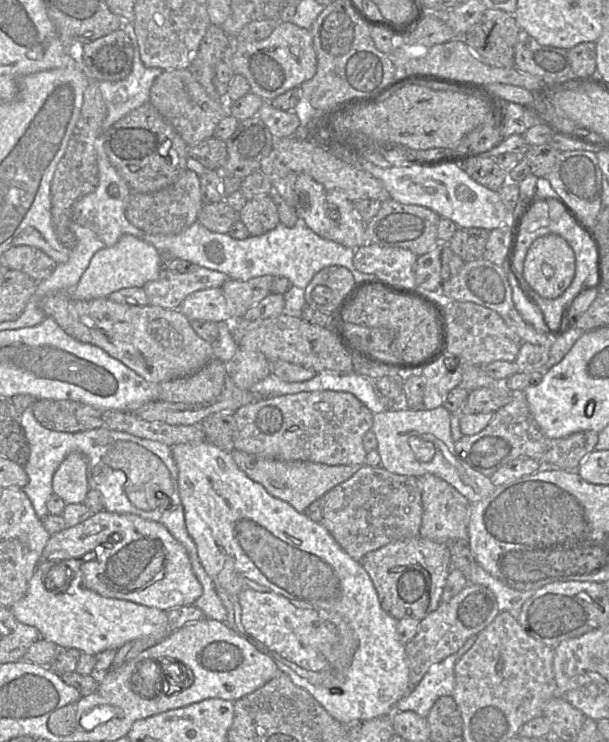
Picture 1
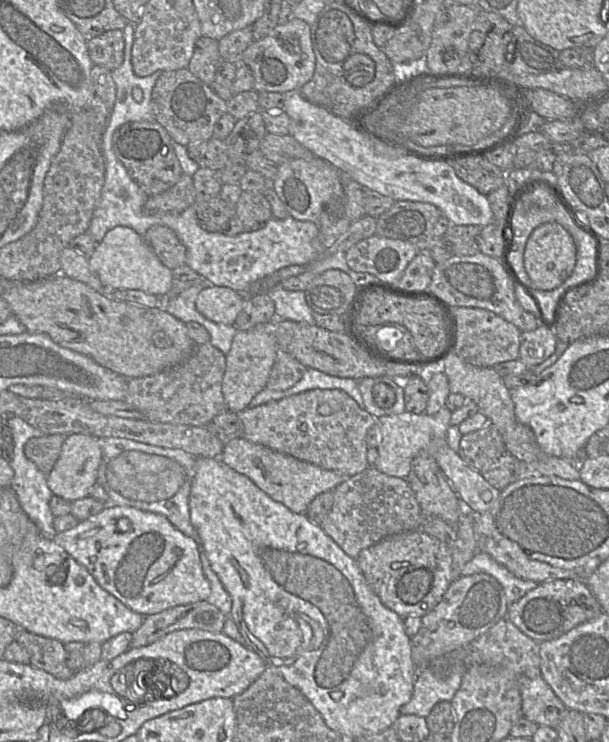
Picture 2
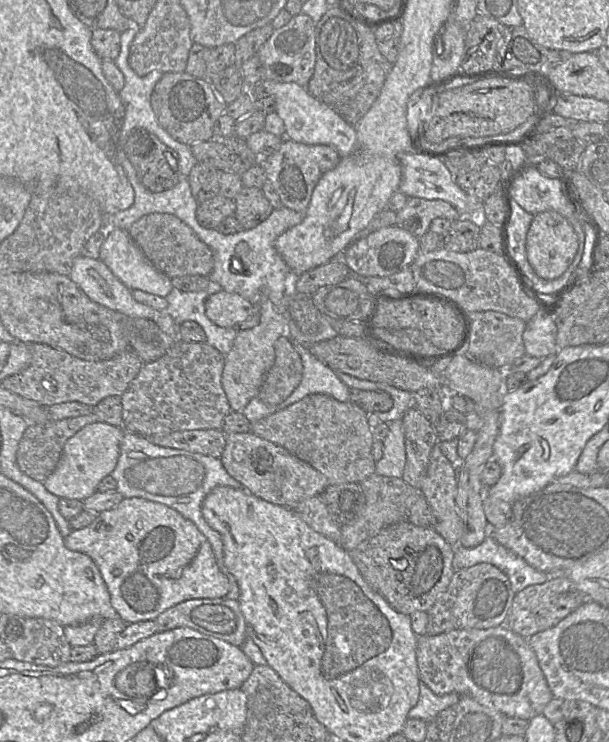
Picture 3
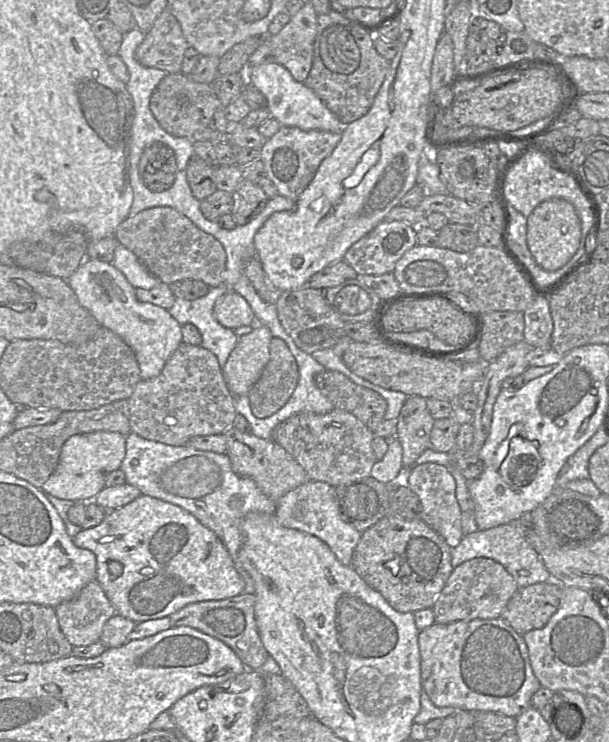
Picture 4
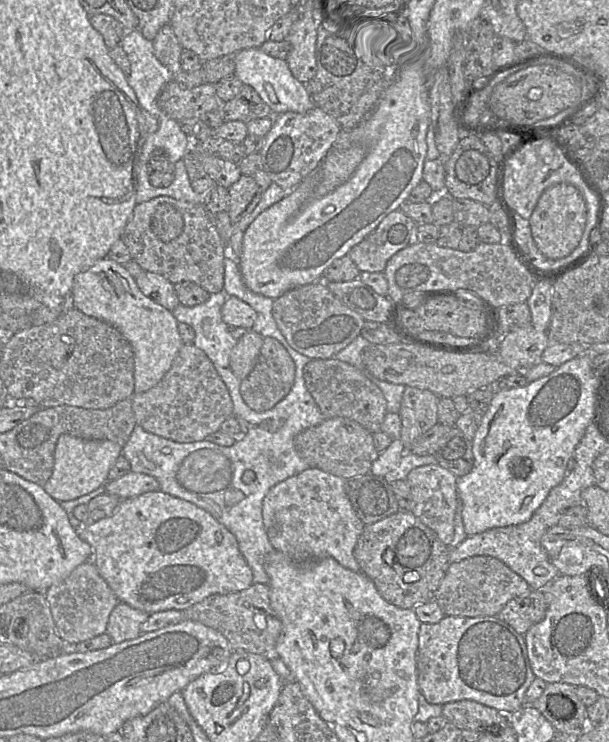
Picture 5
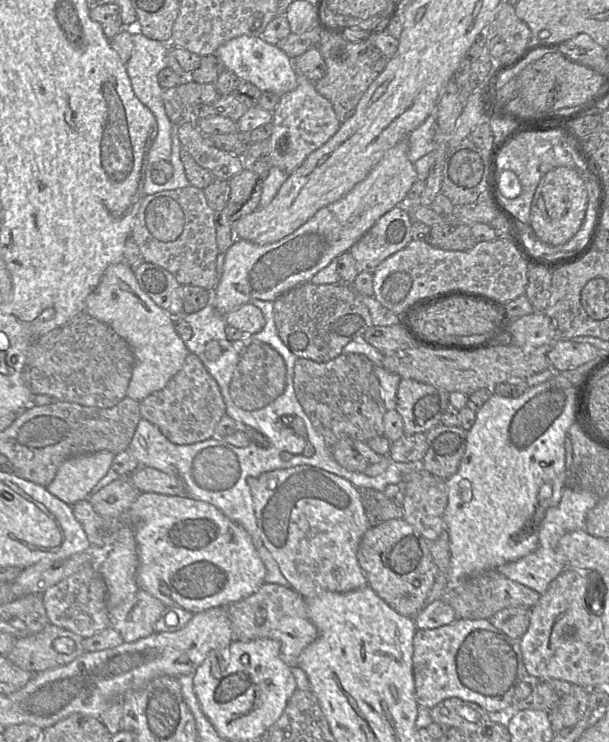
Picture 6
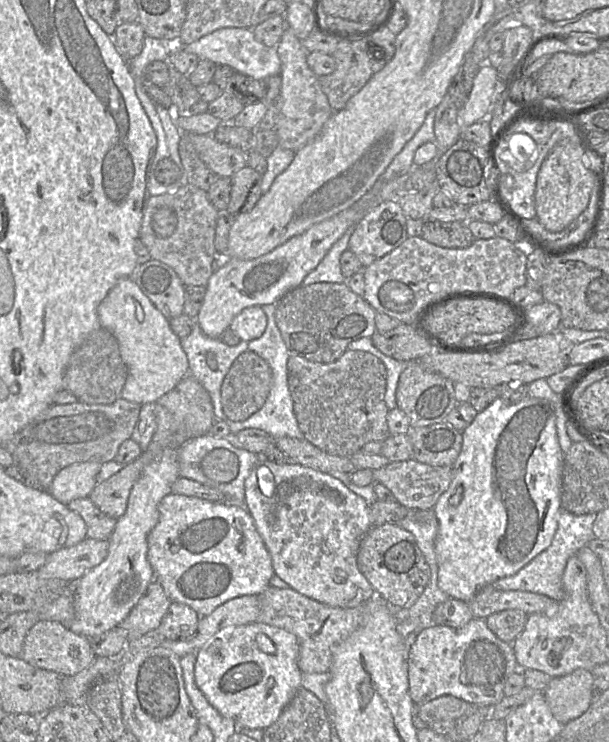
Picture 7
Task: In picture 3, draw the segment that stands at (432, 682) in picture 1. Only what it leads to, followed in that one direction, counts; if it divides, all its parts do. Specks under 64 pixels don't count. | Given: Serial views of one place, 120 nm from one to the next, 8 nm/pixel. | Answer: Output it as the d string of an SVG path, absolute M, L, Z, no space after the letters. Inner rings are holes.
M420 680L420 693L416 705L410 709L408 718L421 719L426 723L434 721L437 714L442 710L455 706L460 695L457 693L448 693L436 695L425 683Z

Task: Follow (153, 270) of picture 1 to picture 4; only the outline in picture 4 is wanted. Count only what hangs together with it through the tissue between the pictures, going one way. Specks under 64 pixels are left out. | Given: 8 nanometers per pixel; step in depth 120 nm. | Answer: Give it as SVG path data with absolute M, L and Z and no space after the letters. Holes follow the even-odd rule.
M122 244L116 247L112 264L124 274L135 289L149 290L160 283L160 280L146 269L138 257Z

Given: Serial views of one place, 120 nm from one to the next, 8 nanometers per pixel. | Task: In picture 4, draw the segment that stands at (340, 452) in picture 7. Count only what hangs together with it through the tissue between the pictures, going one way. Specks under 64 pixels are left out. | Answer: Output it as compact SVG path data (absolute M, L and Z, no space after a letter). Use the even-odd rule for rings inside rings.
M325 370L315 376L315 384L335 409L349 412L375 431L387 409L377 392L355 384L339 371Z

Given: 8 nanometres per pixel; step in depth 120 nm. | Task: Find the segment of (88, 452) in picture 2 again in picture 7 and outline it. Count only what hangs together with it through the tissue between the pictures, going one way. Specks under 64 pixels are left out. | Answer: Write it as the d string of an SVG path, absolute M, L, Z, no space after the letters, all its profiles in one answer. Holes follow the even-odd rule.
M89 461L65 467L54 477L47 491L64 505L75 499L87 498L97 485L101 465Z

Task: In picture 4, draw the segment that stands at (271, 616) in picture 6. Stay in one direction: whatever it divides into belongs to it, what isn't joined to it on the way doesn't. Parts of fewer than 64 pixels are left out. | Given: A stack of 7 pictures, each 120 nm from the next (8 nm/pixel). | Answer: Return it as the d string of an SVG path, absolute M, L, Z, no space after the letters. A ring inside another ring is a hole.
M241 593L222 600L194 602L169 615L172 627L189 626L219 639L229 646L248 669L260 670L269 654L258 632L255 613L255 596Z

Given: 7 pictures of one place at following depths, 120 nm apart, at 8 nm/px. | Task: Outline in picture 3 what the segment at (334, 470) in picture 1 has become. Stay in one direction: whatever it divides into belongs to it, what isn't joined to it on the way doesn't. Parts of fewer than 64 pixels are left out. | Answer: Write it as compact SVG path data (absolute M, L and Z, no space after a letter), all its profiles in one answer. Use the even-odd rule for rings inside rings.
M251 431L226 434L220 460L226 472L238 481L243 489L262 500L293 510L304 500L322 493L328 486L327 478L311 465L291 454L285 448L259 437Z

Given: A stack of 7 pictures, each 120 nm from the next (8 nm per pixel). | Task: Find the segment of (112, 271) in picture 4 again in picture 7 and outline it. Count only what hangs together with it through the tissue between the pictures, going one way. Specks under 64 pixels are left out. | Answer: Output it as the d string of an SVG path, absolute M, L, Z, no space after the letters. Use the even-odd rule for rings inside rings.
M123 277L113 286L97 308L100 326L111 332L118 341L121 357L127 367L127 378L121 397L140 405L154 403L188 375L188 361L181 339L174 334L167 319L141 291L131 277Z

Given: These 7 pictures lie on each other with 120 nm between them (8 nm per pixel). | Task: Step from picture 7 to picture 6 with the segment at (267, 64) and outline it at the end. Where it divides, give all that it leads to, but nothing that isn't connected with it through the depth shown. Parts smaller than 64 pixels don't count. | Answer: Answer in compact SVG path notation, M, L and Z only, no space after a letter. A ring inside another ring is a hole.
M242 35L221 45L214 53L225 69L234 72L239 79L246 80L262 92L272 91L278 95L294 90L298 85L298 72L291 59L277 45L269 44L260 36Z

